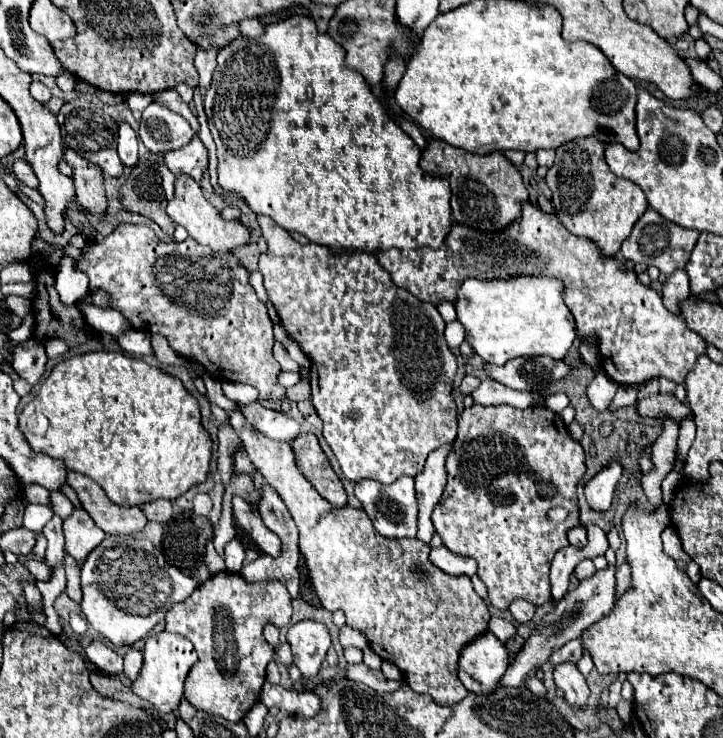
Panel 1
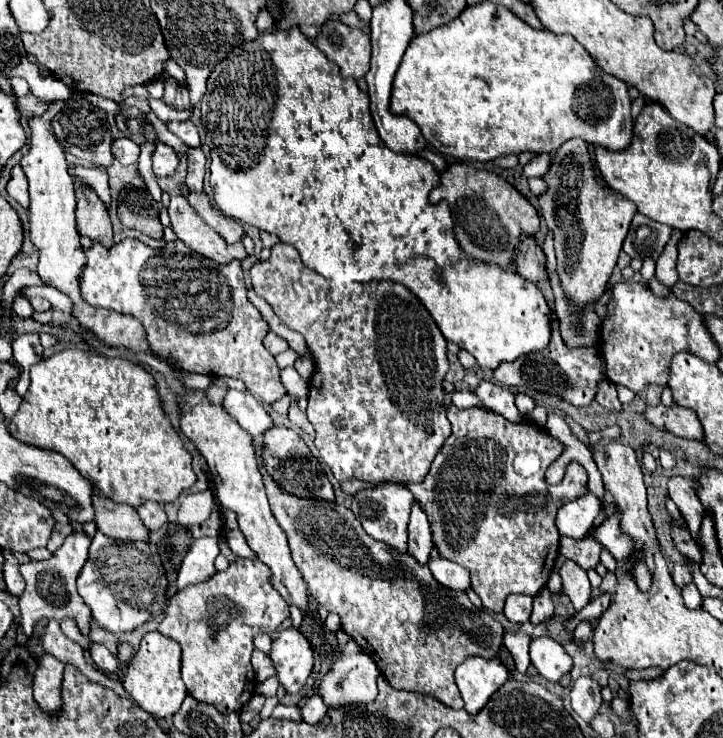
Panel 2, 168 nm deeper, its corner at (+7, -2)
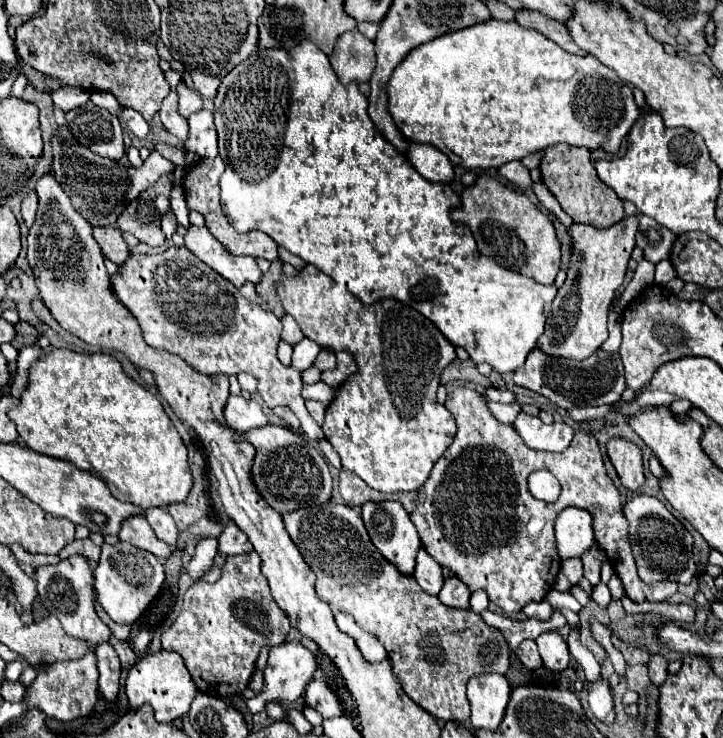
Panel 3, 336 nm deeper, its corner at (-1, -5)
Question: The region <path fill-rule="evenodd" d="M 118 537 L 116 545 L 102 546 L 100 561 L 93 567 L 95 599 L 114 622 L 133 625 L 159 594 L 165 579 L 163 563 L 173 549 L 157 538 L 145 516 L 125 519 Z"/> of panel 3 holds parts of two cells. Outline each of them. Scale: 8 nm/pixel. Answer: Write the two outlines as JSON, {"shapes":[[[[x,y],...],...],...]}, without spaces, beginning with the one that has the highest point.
{"shapes":[[[[145,516],[130,517],[125,519],[118,534],[119,540],[138,547],[155,555],[156,559],[164,563],[172,553],[172,547],[157,538]]],[[[124,541],[116,545],[105,543],[100,561],[93,567],[93,572],[95,599],[114,622],[129,625],[140,620],[143,612],[156,599],[165,579],[162,560]]]]}

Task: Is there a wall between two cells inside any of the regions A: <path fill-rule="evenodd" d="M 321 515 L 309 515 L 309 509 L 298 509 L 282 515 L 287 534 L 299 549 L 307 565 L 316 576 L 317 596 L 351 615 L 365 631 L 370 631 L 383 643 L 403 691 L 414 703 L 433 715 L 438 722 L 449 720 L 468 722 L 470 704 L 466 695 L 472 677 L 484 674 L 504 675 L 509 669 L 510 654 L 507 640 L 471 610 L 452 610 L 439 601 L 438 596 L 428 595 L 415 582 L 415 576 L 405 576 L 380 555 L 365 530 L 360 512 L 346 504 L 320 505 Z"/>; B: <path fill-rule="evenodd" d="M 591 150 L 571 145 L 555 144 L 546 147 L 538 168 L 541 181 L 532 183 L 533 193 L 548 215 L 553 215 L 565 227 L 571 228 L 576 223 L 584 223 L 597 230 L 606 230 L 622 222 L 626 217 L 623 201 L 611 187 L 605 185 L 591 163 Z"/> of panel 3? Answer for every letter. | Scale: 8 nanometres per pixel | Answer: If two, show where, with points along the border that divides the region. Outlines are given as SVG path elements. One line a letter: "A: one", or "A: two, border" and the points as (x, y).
A: one
B: two, border (540, 181), (572, 218), (574, 223)

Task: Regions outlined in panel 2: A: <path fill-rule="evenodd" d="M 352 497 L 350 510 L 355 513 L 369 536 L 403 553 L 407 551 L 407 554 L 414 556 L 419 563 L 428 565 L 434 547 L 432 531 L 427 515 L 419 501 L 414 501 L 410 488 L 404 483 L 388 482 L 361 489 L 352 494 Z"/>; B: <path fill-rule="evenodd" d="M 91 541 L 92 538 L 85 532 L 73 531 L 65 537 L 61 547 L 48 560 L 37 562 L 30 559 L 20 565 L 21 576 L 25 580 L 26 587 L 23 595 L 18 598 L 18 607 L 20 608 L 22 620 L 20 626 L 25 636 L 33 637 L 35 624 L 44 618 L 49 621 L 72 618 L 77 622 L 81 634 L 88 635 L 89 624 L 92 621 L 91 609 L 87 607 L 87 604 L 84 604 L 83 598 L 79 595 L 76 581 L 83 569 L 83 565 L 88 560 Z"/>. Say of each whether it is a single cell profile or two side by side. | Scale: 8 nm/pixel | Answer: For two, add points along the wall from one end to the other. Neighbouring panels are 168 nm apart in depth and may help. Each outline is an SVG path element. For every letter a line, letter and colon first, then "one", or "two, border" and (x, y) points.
A: two, border (413, 500), (407, 521), (406, 550)
B: one

